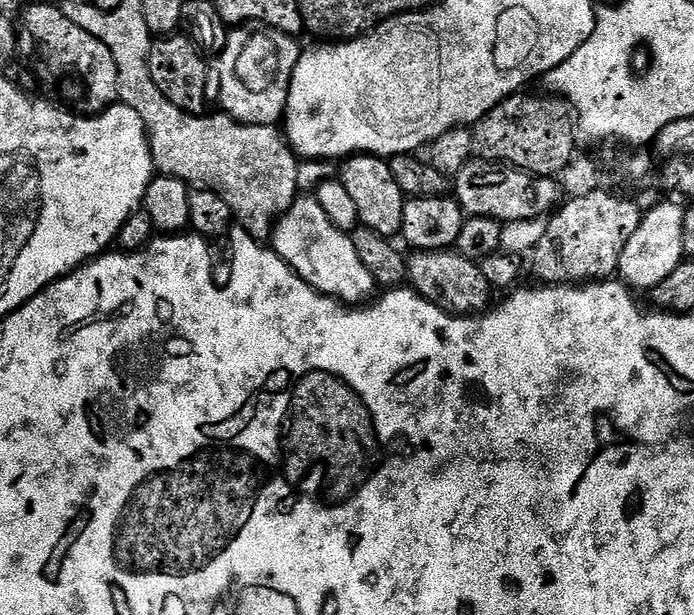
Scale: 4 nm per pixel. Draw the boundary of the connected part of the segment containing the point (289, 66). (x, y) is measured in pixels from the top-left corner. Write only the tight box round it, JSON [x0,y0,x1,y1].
[219,24,302,125]

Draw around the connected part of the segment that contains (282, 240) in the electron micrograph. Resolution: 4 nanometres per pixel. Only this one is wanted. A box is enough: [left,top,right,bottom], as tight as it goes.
[270,195,377,306]

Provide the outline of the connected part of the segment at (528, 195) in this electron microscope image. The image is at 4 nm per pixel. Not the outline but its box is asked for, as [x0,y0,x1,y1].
[454,158,562,224]

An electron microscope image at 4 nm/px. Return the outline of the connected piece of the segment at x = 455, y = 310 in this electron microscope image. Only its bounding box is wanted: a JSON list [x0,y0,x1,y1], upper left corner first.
[407,250,494,316]

